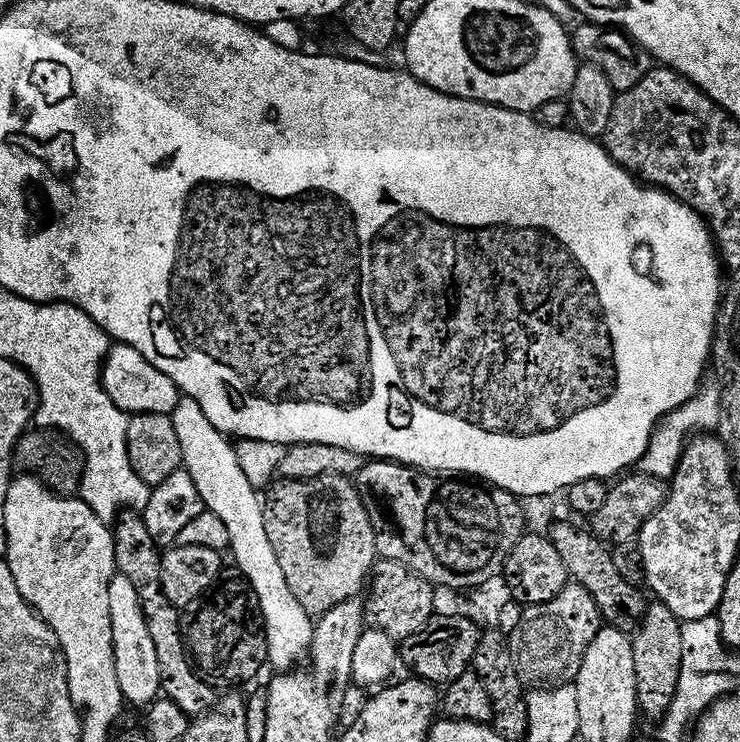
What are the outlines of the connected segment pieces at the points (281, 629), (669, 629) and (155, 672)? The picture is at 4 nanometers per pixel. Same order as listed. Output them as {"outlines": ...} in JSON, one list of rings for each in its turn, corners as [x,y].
{"outlines":[[[[181,399],[180,404],[170,414],[178,441],[181,443],[183,471],[194,478],[194,484],[198,486],[198,492],[202,494],[204,507],[209,512],[218,514],[222,522],[226,522],[226,530],[230,530],[230,556],[236,559],[240,567],[239,575],[247,583],[252,585],[254,594],[260,603],[260,609],[264,615],[264,628],[268,631],[268,664],[276,667],[277,673],[284,674],[295,669],[300,659],[309,655],[312,646],[312,633],[314,620],[302,610],[302,602],[294,598],[290,586],[286,586],[286,578],[282,574],[282,566],[278,566],[278,558],[274,555],[274,546],[270,546],[270,538],[266,535],[266,518],[264,517],[264,500],[261,493],[250,484],[249,479],[242,472],[238,462],[238,454],[233,441],[223,432],[219,432],[206,418],[202,406],[198,406],[196,400]]],[[[652,602],[632,636],[636,702],[643,715],[663,718],[677,699],[682,685],[682,630],[683,623],[665,604]]],[[[119,574],[110,582],[110,622],[114,622],[114,662],[118,666],[118,683],[122,685],[122,694],[124,695],[125,701],[127,701],[131,707],[133,704],[134,707],[140,708],[140,710],[147,709],[148,705],[154,703],[162,692],[160,686],[162,682],[162,670],[158,670],[158,650],[154,650],[154,638],[150,638],[150,626],[146,626],[146,618],[142,610],[142,602],[138,598],[138,590],[134,590],[133,584]]]]}

